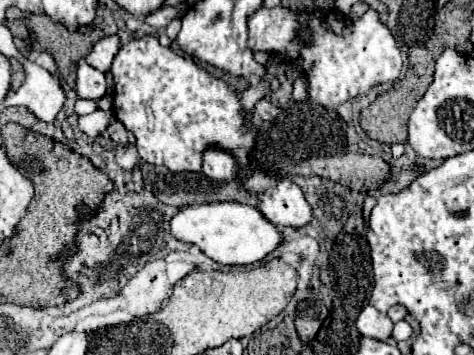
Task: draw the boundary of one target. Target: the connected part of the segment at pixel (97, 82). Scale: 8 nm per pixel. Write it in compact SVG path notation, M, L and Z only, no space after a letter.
M80 62L76 74L76 96L82 100L100 100L106 94L106 78L96 68Z

